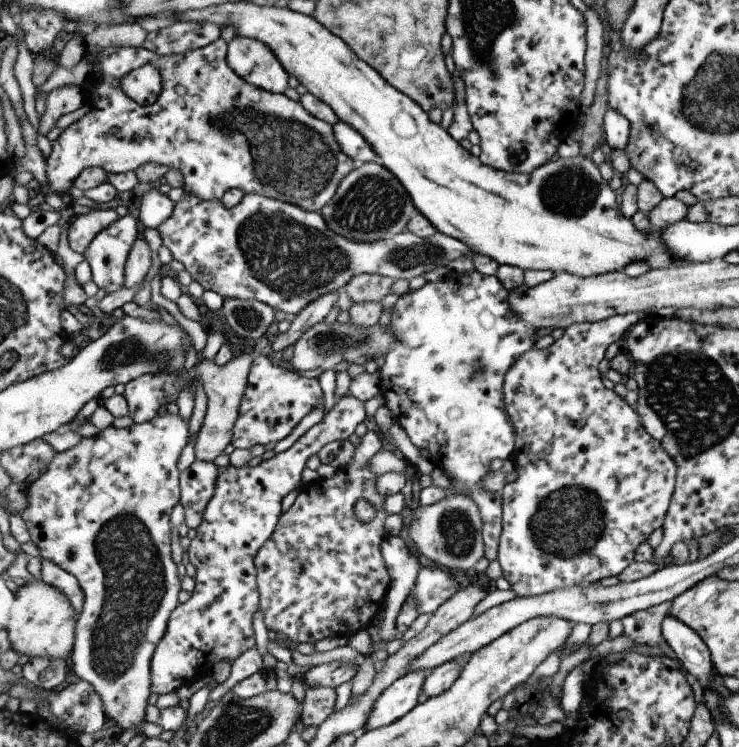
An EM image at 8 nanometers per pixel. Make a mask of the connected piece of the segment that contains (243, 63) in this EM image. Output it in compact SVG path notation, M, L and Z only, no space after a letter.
M237 35L228 43L228 63L241 78L259 88L281 94L289 88L288 69L265 42Z

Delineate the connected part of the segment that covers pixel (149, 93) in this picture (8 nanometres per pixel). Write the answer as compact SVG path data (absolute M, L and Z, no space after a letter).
M153 64L129 72L121 80L121 88L127 92L129 98L142 105L155 104L163 91L163 78L159 68Z

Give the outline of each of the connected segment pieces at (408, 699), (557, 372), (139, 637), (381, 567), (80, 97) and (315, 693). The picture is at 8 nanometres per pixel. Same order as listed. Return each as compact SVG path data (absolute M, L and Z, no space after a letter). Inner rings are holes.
M417 670L417 672L402 676L397 682L391 684L375 702L369 722L367 722L367 730L391 726L395 721L409 714L419 704L425 678L430 672Z
M631 313L615 315L593 324L590 322L573 324L573 326L566 328L562 337L557 339L549 348L533 348L521 355L516 364L511 366L506 376L504 384L505 404L507 404L507 412L511 416L513 428L516 432L515 456L512 461L517 478L501 492L504 500L504 534L501 535L498 562L504 578L510 583L510 589L515 591L517 597L537 596L559 590L559 588L584 587L587 589L597 582L601 582L603 578L619 576L627 570L627 566L631 566L633 561L636 560L636 552L641 544L647 542L657 528L661 529L663 527L664 516L675 486L675 463L667 456L667 452L661 448L660 441L647 432L641 422L639 413L633 410L615 390L605 388L605 384L603 384L604 376L599 372L598 366L599 362L603 362L603 359L605 359L607 348L613 342L621 345L628 331L644 317L646 315Z
M171 412L156 416L151 422L133 422L129 428L117 429L111 426L105 428L96 438L83 438L79 442L79 446L58 453L53 462L49 464L47 472L43 472L33 484L28 486L29 506L24 510L22 516L29 526L32 541L40 548L41 558L53 560L55 564L59 564L61 568L76 576L85 592L84 611L80 613L77 621L75 650L73 650L69 661L71 671L76 673L81 680L93 685L93 688L102 698L109 718L122 730L129 730L133 726L137 728L143 722L147 722L145 710L147 710L149 696L152 693L153 656L155 656L155 651L159 648L161 640L165 638L169 617L180 605L181 576L177 572L177 564L171 558L171 531L173 530L171 515L175 506L181 502L180 480L182 472L179 464L184 448L189 443L190 433L190 422L183 420L180 415L171 414Z
M373 431L367 432L355 448L353 460L339 469L333 478L319 478L303 485L294 503L280 518L273 533L256 558L258 584L260 585L260 610L264 613L264 624L269 631L285 634L293 643L315 644L323 638L346 636L373 625L373 619L386 608L386 594L391 584L391 574L381 546L389 537L385 521L389 518L383 508L385 498L377 490L377 478L369 468L371 462L383 450L381 438ZM359 500L369 500L377 508L377 518L373 522L363 522L357 516Z
M67 85L53 89L46 98L46 110L39 117L39 134L48 137L61 116L79 110L85 103L82 87Z
M306 688L302 701L301 721L304 726L321 726L335 710L337 690L335 688Z

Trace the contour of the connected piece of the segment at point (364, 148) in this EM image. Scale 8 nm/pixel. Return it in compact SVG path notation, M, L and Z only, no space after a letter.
M337 122L333 126L335 130L335 140L339 142L339 148L347 153L349 158L353 160L361 160L361 162L377 162L383 164L381 156L373 150L373 146L365 140L365 136L361 132L357 132L356 128L349 126L346 122Z

